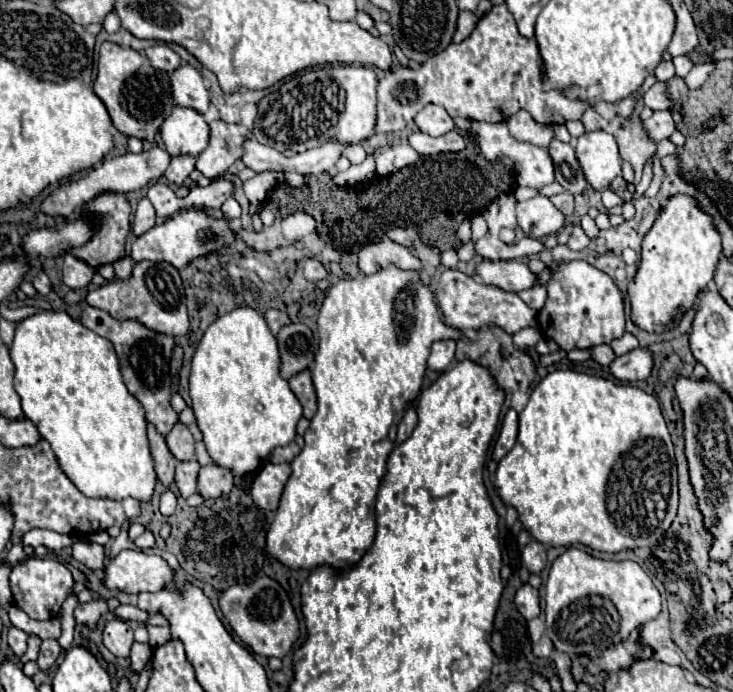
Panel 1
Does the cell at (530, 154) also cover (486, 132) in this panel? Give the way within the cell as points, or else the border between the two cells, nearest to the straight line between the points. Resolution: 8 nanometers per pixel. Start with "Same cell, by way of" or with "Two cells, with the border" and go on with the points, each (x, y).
Same cell, by way of (505, 147)

